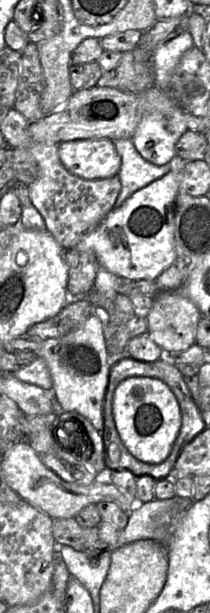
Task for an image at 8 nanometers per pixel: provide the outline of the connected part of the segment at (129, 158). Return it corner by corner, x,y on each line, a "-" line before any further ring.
118,139
114,141
114,145
121,157
121,167
117,175
121,182
121,190
115,202
115,208
120,207
135,192
172,169
184,169
183,159
177,155
162,166
146,161
137,151
132,139

